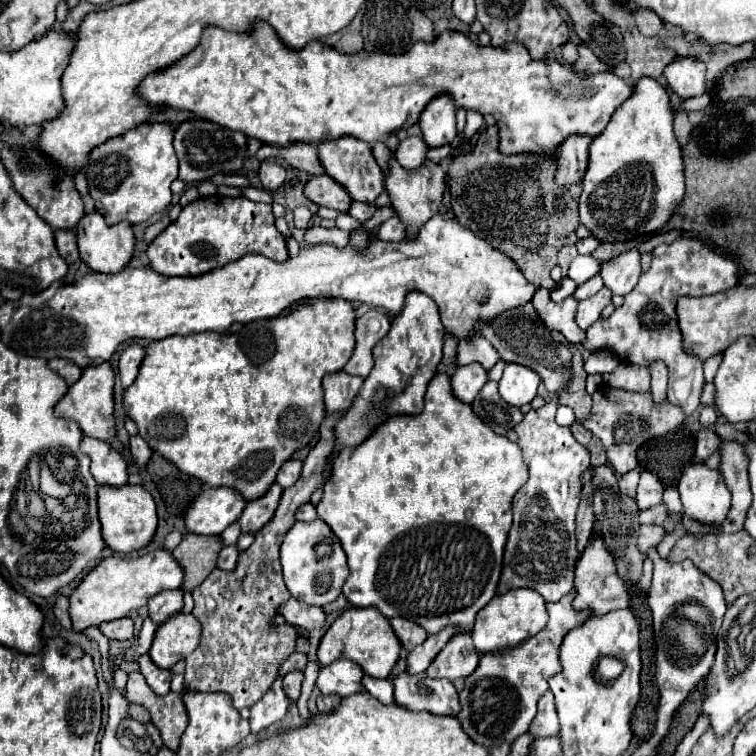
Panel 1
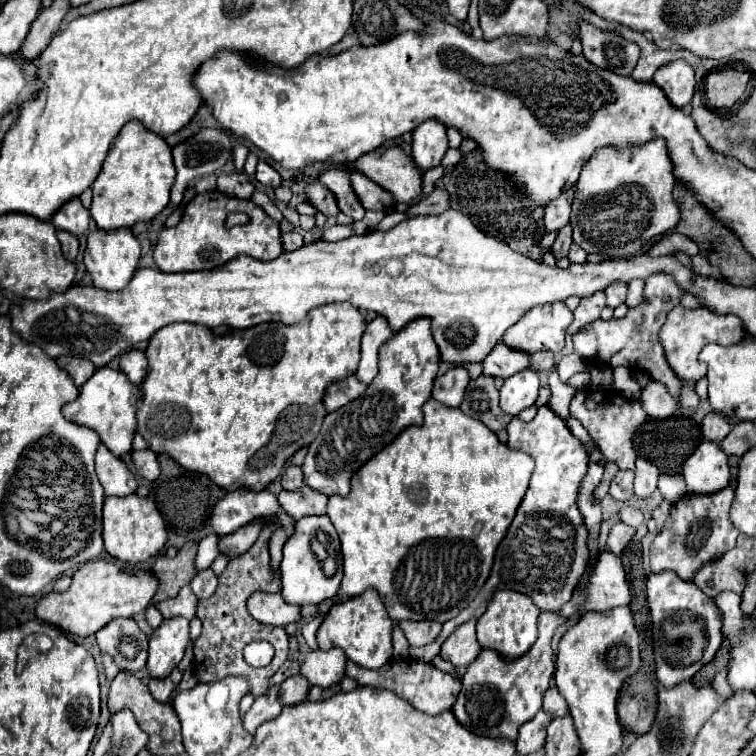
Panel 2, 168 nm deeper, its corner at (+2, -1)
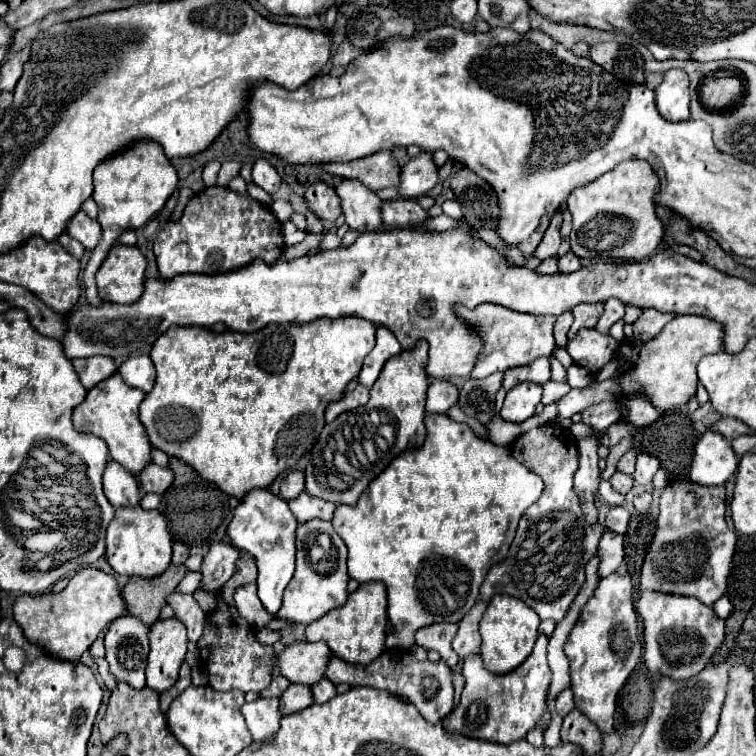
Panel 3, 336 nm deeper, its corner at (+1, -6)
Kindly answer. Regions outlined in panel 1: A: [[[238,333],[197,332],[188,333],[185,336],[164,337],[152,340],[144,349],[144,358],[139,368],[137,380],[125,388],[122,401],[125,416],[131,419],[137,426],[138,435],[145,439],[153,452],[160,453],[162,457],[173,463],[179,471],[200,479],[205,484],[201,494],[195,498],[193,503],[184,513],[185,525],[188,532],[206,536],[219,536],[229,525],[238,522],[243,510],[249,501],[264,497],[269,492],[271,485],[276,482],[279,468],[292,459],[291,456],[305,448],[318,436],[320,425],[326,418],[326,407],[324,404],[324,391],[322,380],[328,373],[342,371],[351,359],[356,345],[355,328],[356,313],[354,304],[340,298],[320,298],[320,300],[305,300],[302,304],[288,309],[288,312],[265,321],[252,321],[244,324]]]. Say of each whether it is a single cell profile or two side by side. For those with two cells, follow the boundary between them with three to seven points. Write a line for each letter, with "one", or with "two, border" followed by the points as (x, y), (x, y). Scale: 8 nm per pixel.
A: two, border (205, 485), (211, 487), (232, 486), (248, 501)

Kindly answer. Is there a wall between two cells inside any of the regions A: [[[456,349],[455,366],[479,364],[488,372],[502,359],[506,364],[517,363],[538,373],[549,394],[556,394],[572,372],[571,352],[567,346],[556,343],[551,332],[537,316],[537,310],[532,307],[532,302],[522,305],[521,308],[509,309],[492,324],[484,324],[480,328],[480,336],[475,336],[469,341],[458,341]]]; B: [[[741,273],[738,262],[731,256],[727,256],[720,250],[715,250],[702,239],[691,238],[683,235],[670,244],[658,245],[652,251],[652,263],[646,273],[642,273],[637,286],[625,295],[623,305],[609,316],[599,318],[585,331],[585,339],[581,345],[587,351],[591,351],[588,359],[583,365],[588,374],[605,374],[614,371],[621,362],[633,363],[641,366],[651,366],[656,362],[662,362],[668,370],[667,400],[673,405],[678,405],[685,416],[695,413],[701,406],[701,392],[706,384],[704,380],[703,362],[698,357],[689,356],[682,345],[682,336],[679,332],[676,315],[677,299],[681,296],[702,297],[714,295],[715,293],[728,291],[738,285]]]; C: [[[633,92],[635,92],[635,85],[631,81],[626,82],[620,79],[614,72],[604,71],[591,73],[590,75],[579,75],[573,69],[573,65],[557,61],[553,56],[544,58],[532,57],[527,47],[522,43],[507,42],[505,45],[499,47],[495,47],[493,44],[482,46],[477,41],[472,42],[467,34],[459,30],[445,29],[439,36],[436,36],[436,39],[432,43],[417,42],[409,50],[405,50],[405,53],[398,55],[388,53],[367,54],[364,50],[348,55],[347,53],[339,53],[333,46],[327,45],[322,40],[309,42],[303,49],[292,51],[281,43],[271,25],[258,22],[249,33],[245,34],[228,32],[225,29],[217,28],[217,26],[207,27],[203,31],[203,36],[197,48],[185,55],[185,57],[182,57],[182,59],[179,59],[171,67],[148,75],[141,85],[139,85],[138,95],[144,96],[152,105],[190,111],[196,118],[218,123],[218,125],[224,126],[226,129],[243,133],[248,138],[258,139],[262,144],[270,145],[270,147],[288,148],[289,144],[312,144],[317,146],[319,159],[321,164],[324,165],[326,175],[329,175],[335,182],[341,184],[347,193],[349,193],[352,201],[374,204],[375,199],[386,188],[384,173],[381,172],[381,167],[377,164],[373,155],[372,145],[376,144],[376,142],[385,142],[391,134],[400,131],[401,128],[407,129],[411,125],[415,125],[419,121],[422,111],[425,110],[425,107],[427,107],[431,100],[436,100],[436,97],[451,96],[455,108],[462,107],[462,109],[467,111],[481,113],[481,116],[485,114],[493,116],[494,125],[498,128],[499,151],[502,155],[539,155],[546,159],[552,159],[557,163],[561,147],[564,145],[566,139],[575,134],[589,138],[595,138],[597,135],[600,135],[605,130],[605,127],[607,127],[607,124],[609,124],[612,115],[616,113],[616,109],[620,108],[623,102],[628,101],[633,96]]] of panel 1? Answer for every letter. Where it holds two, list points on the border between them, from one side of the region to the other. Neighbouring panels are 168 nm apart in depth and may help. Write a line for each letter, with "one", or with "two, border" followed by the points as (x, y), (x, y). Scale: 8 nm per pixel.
A: two, border (479, 336), (482, 336), (494, 348), (501, 359)
B: two, border (591, 352), (600, 348), (606, 348), (621, 361)
C: two, border (317, 146), (323, 140), (338, 138), (343, 135), (355, 136), (368, 142), (371, 146)

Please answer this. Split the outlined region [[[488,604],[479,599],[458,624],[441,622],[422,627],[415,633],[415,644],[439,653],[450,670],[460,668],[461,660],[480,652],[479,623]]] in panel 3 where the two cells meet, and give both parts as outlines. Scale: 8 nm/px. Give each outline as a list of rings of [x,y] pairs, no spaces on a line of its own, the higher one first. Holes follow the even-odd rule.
[[[479,599],[472,610],[457,624],[459,629],[454,637],[452,647],[460,659],[466,659],[468,655],[479,654],[481,646],[481,636],[479,633],[479,623],[488,608],[489,602]]]
[[[441,622],[428,627],[422,627],[415,633],[415,644],[427,649],[427,651],[435,651],[439,653],[450,670],[460,668],[461,659],[458,654],[453,651],[452,643],[458,632],[458,625],[453,623]]]

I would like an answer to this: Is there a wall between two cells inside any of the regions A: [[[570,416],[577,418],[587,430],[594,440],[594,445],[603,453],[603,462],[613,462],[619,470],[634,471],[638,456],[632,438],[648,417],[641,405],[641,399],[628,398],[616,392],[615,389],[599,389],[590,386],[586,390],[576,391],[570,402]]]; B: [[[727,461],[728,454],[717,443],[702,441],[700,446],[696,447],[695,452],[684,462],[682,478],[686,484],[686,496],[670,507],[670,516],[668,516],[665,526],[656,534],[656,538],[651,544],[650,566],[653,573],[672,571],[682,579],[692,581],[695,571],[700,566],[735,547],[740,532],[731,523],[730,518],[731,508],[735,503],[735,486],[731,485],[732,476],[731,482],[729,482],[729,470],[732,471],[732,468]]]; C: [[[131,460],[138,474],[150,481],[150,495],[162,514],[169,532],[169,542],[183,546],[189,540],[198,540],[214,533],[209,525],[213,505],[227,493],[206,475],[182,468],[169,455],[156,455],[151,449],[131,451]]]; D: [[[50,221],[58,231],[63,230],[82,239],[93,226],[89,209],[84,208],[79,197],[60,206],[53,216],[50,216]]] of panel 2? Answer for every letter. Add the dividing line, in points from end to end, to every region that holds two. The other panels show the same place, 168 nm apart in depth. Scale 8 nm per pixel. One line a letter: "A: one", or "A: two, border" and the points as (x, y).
A: one
B: two, border (731, 485), (715, 493), (686, 495)
C: two, border (157, 455), (156, 460), (159, 472), (150, 481)
D: one

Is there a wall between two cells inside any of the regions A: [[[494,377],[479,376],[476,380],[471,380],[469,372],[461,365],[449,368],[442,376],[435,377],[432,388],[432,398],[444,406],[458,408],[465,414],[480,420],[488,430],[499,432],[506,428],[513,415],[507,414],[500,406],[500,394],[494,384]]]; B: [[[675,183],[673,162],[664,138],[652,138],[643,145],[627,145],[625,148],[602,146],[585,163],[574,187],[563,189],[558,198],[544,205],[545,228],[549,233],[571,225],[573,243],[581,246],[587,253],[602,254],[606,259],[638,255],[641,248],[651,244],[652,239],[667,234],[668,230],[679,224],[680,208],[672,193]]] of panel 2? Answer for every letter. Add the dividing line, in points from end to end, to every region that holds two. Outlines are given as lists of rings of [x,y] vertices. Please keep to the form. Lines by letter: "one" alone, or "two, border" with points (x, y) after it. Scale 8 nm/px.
A: two, border (471, 380), (464, 392), (460, 406)
B: two, border (574, 186), (574, 197), (569, 215), (570, 224)

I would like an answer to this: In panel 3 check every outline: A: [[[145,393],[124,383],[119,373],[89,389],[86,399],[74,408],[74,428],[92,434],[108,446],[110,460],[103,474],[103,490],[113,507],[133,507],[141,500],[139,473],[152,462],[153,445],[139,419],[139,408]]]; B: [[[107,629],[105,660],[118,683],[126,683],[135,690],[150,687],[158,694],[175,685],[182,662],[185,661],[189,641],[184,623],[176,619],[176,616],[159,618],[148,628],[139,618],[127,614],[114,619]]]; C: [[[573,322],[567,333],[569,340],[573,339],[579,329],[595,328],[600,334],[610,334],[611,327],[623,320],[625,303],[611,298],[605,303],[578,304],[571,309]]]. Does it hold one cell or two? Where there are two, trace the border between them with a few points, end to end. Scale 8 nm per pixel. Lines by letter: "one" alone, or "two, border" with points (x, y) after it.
A: two, border (110, 459), (115, 460), (137, 477)
B: two, border (149, 628), (147, 630), (149, 651), (144, 669), (145, 684), (147, 686)
C: two, border (603, 304), (603, 310), (595, 323), (595, 327)

